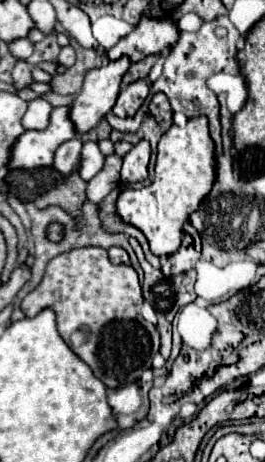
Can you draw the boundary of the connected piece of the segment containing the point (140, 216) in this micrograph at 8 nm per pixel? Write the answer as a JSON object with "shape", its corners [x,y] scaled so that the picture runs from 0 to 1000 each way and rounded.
{"shape":[[[728,253],[698,275],[653,271],[608,301],[592,323],[585,387],[540,409],[464,409],[442,422],[442,465],[540,500],[570,548],[645,552],[683,535],[691,483],[751,448],[766,426],[796,413],[811,392],[804,305],[789,297],[781,253]]]}

